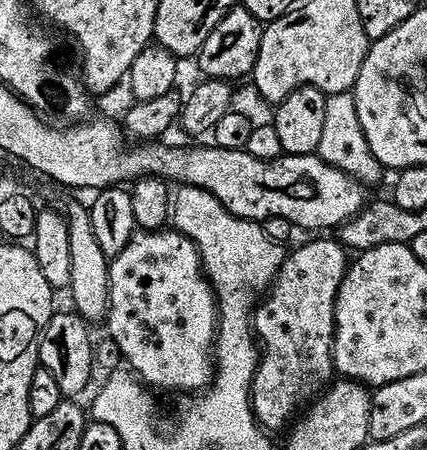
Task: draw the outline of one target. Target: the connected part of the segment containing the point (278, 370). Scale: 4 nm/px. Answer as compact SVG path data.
M333 238L299 245L282 260L273 283L253 309L251 323L260 352L251 403L253 417L270 433L280 433L299 409L320 396L334 379L335 298L345 277L345 255L345 245Z

